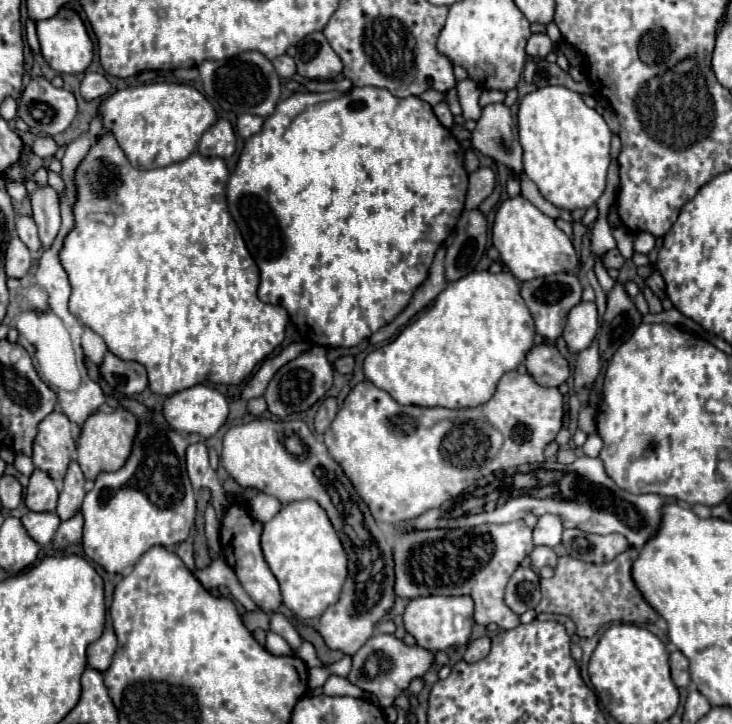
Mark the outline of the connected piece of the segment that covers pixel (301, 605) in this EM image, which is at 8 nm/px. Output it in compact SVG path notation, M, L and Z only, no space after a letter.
M305 499L287 503L269 523L265 523L261 547L265 561L281 585L283 603L295 615L303 619L321 617L323 609L339 599L343 581L347 579L347 553L317 501Z

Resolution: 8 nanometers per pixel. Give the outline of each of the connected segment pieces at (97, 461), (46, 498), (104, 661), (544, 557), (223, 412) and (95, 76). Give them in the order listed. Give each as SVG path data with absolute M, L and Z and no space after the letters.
M115 409L111 413L95 411L81 427L81 435L77 439L77 461L87 479L95 479L101 471L117 471L125 465L133 437L137 433L137 419L127 409Z
M35 469L29 477L29 487L25 495L27 507L31 511L55 511L57 495L57 483L41 469Z
M107 627L101 635L101 639L97 639L95 643L91 643L87 647L87 665L91 669L97 669L97 671L107 671L107 667L111 665L111 657L117 649L117 637L115 637L115 631L111 627Z
M535 547L531 551L531 565L535 571L539 571L541 567L549 565L549 567L555 567L557 565L557 553L551 549L551 547Z
M195 385L171 395L163 405L163 413L175 431L199 433L207 439L227 421L229 405L221 391Z
M89 72L85 74L80 86L80 94L85 100L93 100L107 95L111 89L111 85L107 78L97 72Z

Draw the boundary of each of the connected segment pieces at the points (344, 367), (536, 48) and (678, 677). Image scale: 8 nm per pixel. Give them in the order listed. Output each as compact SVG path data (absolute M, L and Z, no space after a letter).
M351 355L340 357L333 362L334 369L336 368L336 370L342 374L352 373L354 365L355 365L354 356Z
M533 35L527 41L527 55L529 57L547 57L553 51L553 43L547 35Z
M673 651L669 657L671 665L671 679L677 687L691 687L691 677L689 677L689 661L681 651Z

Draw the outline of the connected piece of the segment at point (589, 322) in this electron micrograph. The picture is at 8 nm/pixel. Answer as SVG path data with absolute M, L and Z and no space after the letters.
M579 303L571 309L567 317L567 325L563 331L563 339L569 347L571 353L579 353L587 349L599 329L599 319L597 319L597 307L595 303Z

